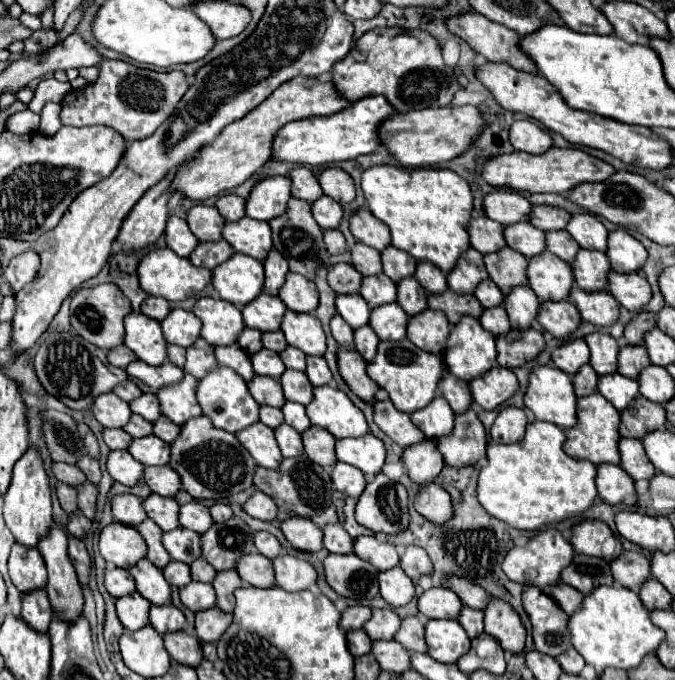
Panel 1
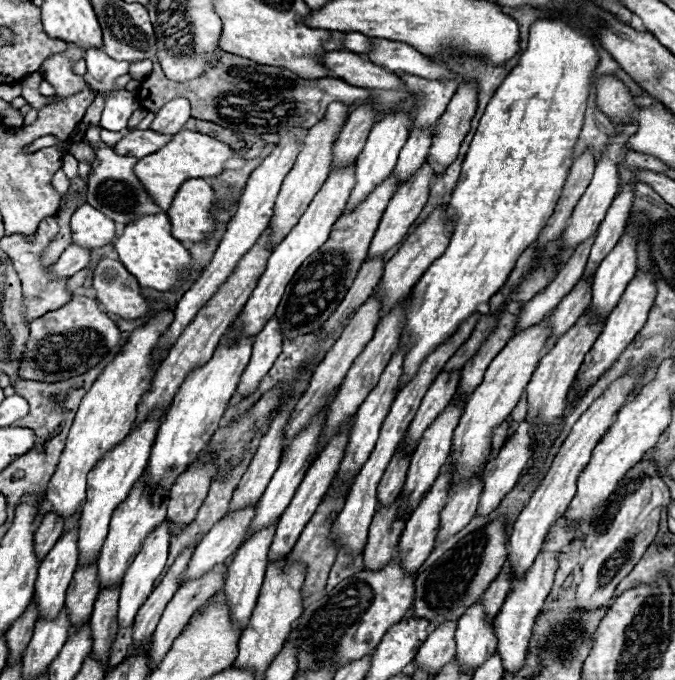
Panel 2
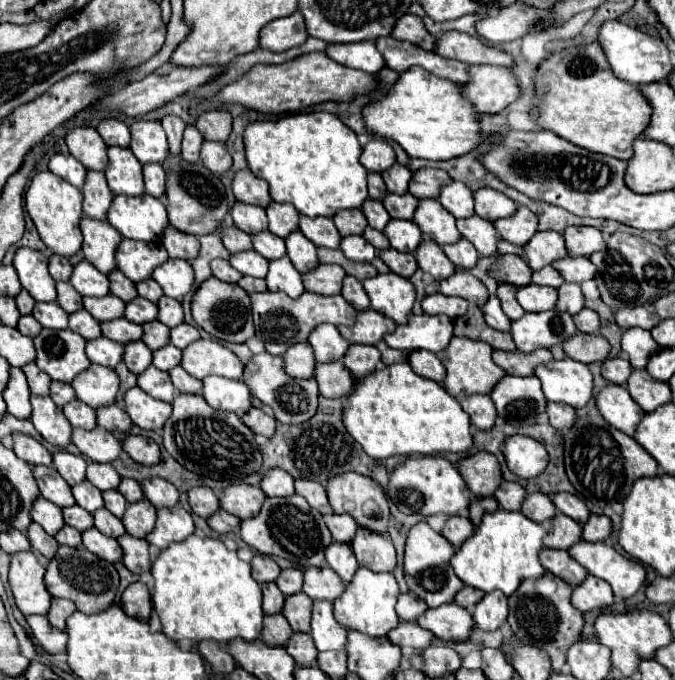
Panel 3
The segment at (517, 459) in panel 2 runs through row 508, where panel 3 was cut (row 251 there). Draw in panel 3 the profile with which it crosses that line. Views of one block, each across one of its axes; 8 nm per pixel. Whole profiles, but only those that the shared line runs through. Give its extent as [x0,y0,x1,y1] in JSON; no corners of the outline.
[456,216,498,256]

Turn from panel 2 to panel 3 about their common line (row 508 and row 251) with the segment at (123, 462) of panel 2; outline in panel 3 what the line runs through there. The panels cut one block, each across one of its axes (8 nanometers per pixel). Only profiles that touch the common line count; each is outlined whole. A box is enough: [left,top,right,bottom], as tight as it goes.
[80,216,122,274]

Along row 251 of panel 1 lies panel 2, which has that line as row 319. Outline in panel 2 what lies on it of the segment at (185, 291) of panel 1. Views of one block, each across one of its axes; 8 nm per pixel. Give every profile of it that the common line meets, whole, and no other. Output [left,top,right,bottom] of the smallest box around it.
[46,308,174,520]

